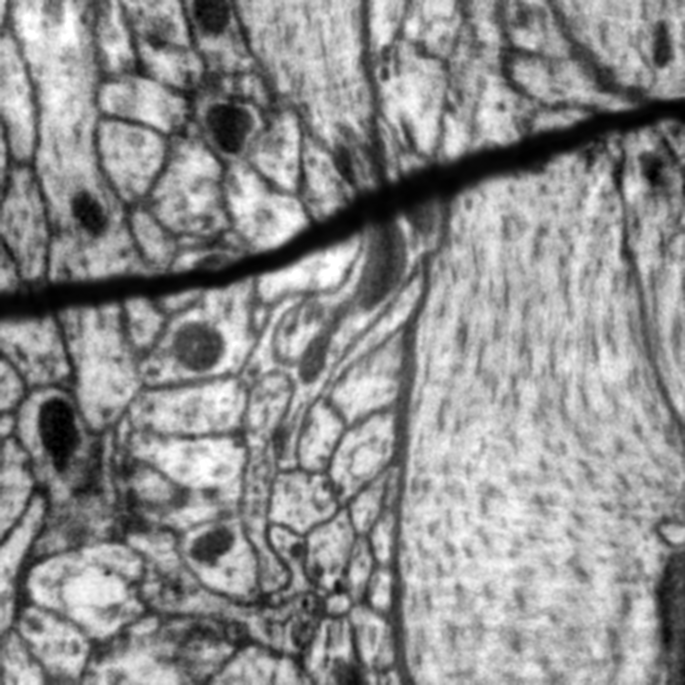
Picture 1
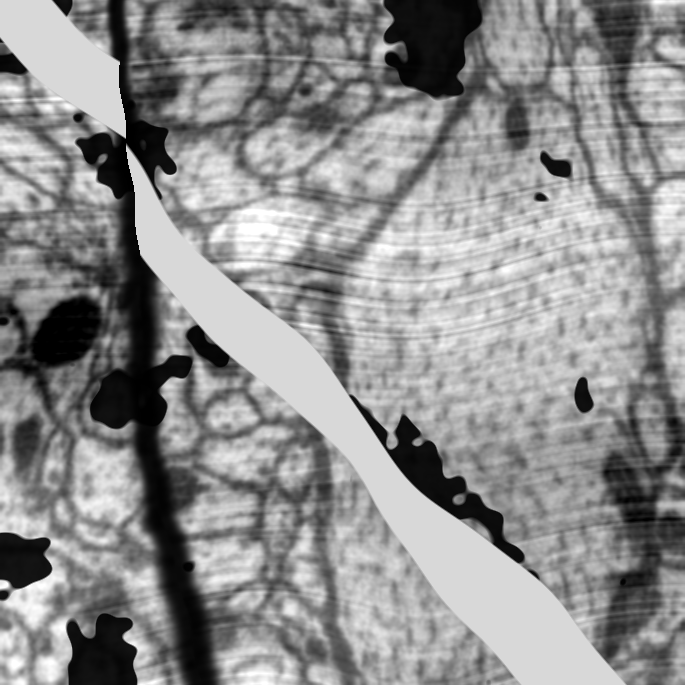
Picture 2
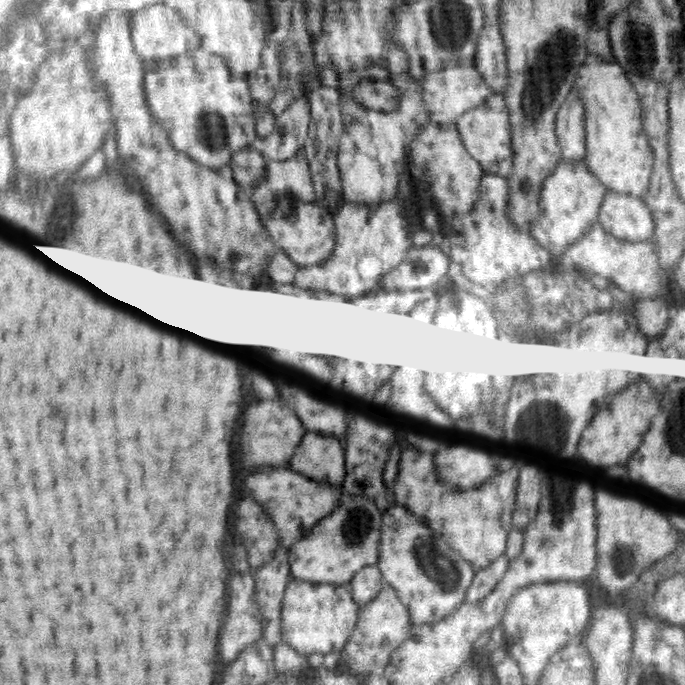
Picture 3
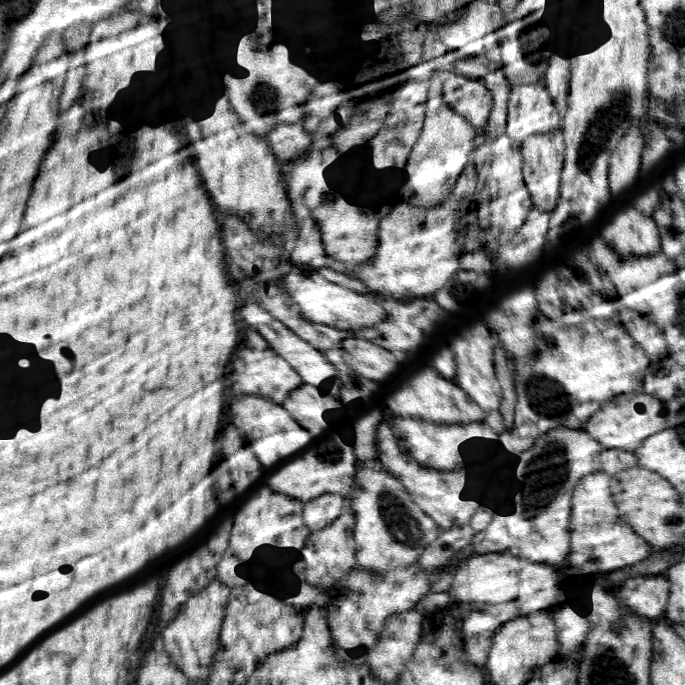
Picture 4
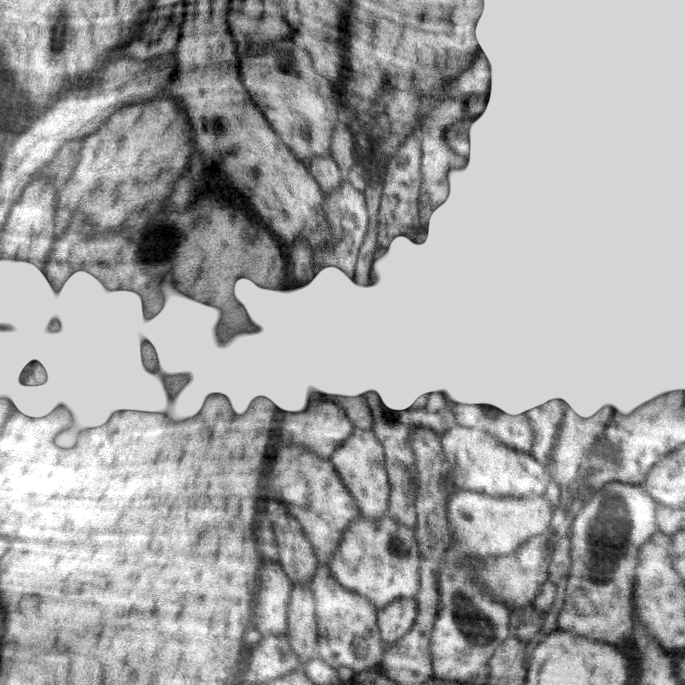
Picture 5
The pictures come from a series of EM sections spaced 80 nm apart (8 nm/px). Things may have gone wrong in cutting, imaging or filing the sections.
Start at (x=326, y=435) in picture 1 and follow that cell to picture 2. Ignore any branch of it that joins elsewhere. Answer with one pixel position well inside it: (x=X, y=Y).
(x=236, y=414)

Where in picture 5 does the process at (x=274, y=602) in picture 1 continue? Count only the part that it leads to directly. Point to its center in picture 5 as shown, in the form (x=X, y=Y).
(x=392, y=622)

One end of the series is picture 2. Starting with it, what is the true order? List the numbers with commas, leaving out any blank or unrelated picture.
2, 3, 4, 5, 1

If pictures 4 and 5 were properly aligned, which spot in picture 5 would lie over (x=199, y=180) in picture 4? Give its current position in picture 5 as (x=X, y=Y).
(x=265, y=221)

